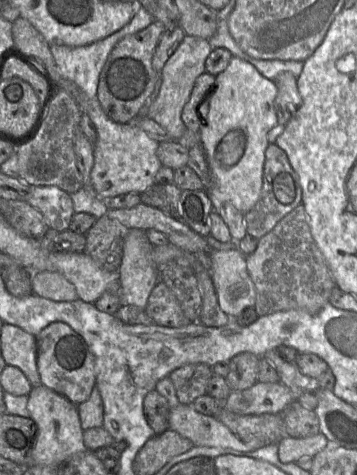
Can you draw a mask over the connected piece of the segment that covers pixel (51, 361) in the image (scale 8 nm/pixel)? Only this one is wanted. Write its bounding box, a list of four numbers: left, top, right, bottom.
[35,322,96,405]

